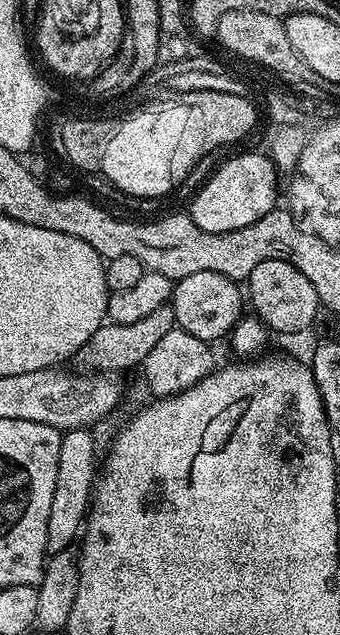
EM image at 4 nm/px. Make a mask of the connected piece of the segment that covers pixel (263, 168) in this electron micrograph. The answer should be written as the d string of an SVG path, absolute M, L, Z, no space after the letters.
M243 152L240 156L225 161L204 182L203 189L191 200L189 215L206 232L241 230L277 207L278 200L275 199L279 196L279 179L280 175L270 155Z

